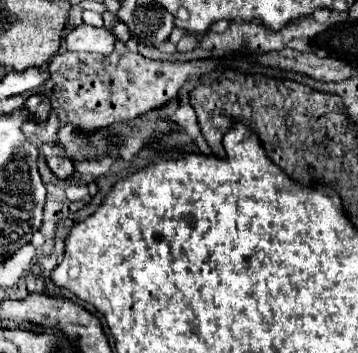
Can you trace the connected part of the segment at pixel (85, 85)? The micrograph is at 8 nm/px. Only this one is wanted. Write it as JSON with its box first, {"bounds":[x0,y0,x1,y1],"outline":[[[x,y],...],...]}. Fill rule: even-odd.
{"bounds":[24,42,214,150],"outline":[[[116,42],[114,52],[108,56],[90,54],[90,52],[68,52],[68,50],[60,52],[50,60],[50,78],[48,78],[48,84],[44,84],[44,88],[42,88],[42,94],[50,100],[50,106],[52,106],[50,114],[44,122],[24,124],[24,136],[28,136],[28,140],[32,140],[32,144],[36,144],[40,150],[44,146],[50,146],[50,148],[60,146],[60,144],[56,144],[56,132],[60,132],[60,128],[64,128],[64,124],[72,124],[76,128],[76,132],[80,132],[80,136],[92,136],[92,132],[100,132],[100,128],[110,128],[116,122],[134,120],[154,108],[160,108],[162,104],[166,104],[170,98],[174,98],[178,94],[178,90],[190,76],[206,74],[212,68],[214,68],[212,60],[154,62],[154,60],[140,56],[138,52],[130,52],[122,42]]]}

